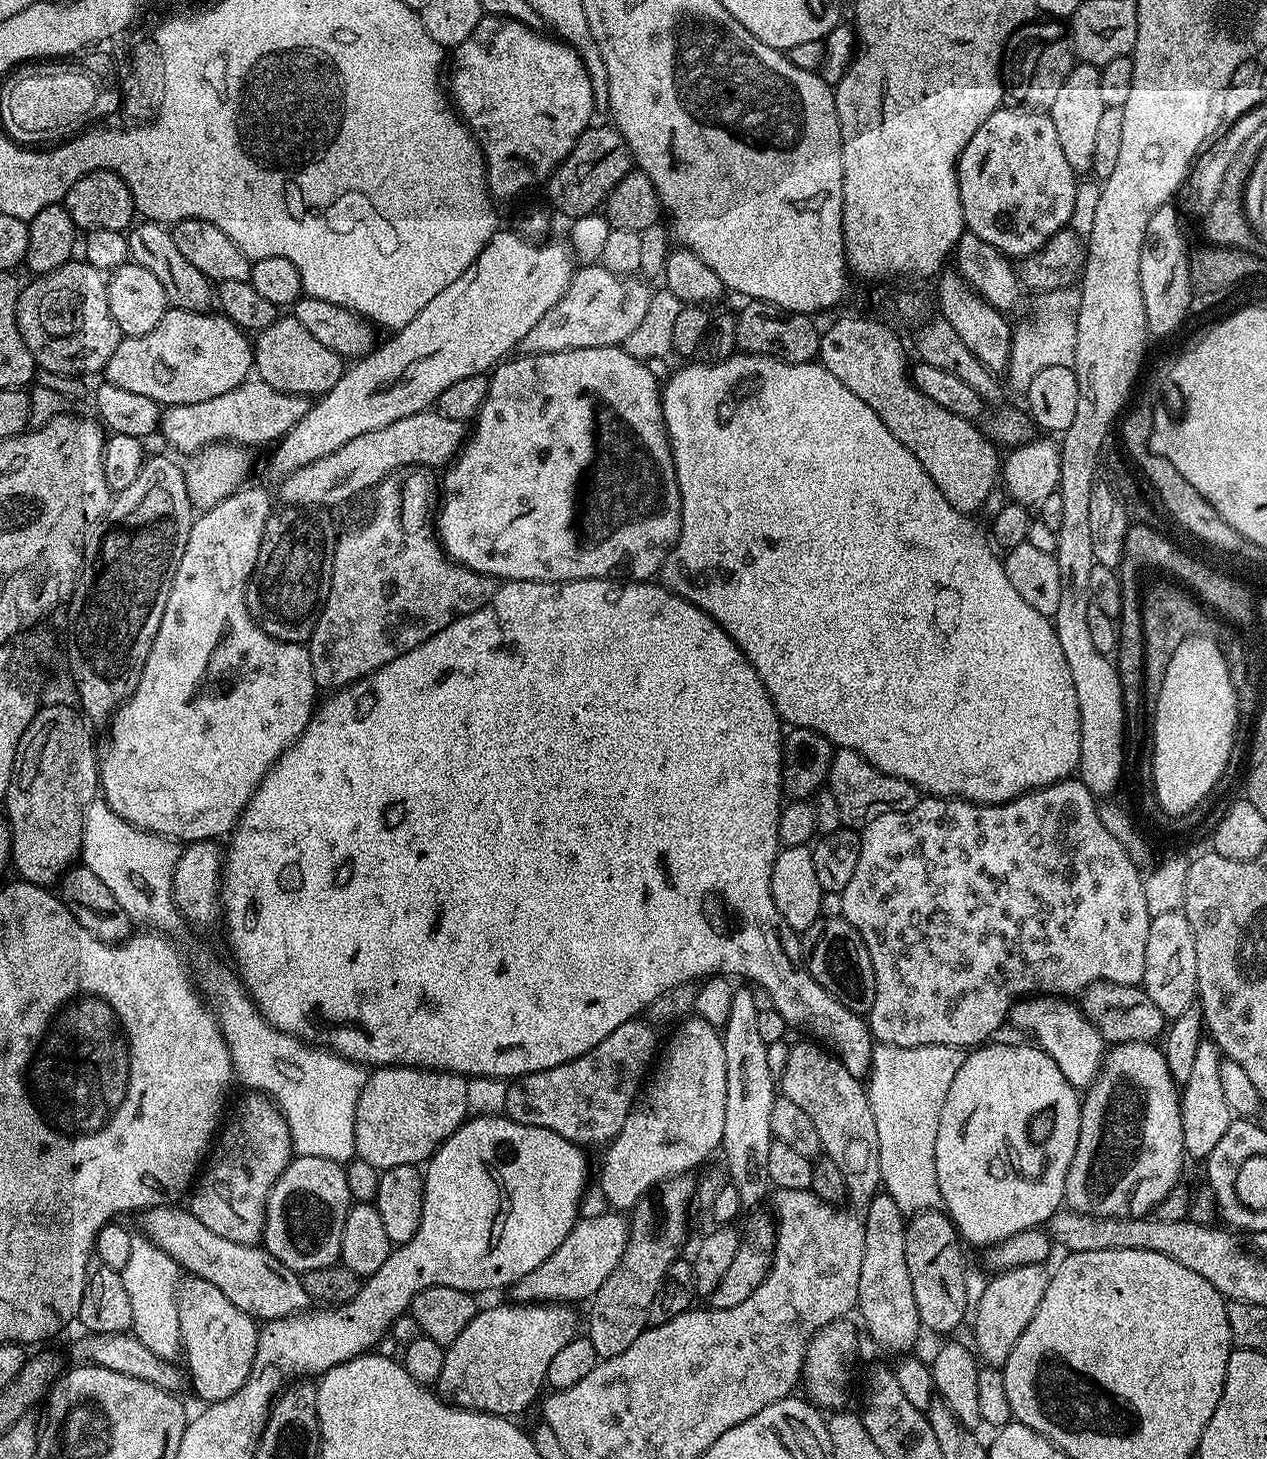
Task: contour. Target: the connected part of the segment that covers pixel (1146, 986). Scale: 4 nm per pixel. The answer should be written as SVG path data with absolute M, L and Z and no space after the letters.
M1183 911L1158 914L1152 917L1146 938L1146 960L1142 987L1150 998L1150 1002L1154 1002L1154 1006L1158 1006L1158 1010L1168 1022L1178 1018L1197 997L1196 939Z

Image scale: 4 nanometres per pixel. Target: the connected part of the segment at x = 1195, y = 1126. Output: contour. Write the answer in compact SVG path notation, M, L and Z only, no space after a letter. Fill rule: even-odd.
M1204 1038L1190 1070L1190 1078L1182 1082L1180 1094L1180 1117L1182 1118L1182 1138L1184 1150L1189 1161L1207 1161L1210 1154L1214 1154L1214 1146L1222 1139L1222 1134L1232 1125L1234 1113L1227 1104L1225 1090L1222 1090L1219 1064L1222 1059L1220 1050L1211 1039Z

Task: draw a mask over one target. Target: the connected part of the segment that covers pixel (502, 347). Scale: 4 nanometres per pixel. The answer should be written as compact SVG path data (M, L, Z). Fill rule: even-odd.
M512 230L495 232L482 254L478 254L476 261L461 276L454 278L454 282L450 282L450 286L446 286L446 290L440 291L435 298L430 298L415 318L393 335L396 336L393 340L381 343L367 356L357 359L353 363L356 365L353 368L351 365L342 379L319 397L319 403L313 403L308 413L279 439L275 445L276 453L272 456L272 468L277 477L286 477L318 458L326 458L326 454L334 454L338 446L346 446L346 442L360 434L382 430L390 426L390 422L398 422L398 418L431 409L446 386L454 386L454 382L462 382L462 378L487 373L508 354L506 352L510 348L515 349L538 318L542 318L542 314L546 314L546 310L562 298L574 279L574 257L567 243L548 244L545 248L539 246L539 243L524 239Z

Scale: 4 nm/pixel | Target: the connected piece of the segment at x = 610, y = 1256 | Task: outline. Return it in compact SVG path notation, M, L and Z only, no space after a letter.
M619 1211L603 1212L598 1218L580 1218L568 1232L567 1238L542 1262L542 1266L534 1266L530 1274L511 1285L511 1299L522 1304L555 1304L557 1302L573 1302L596 1295L597 1290L610 1278L626 1250L626 1242L630 1224L624 1220Z

